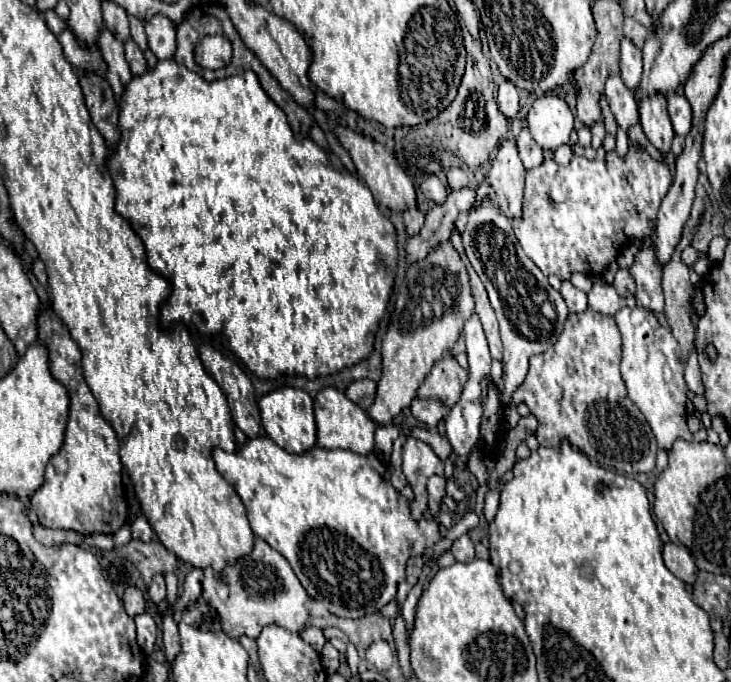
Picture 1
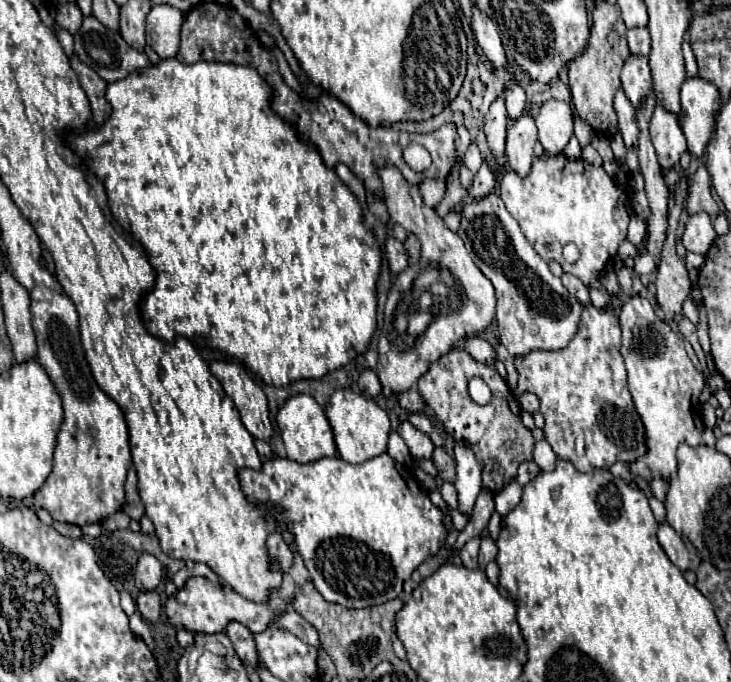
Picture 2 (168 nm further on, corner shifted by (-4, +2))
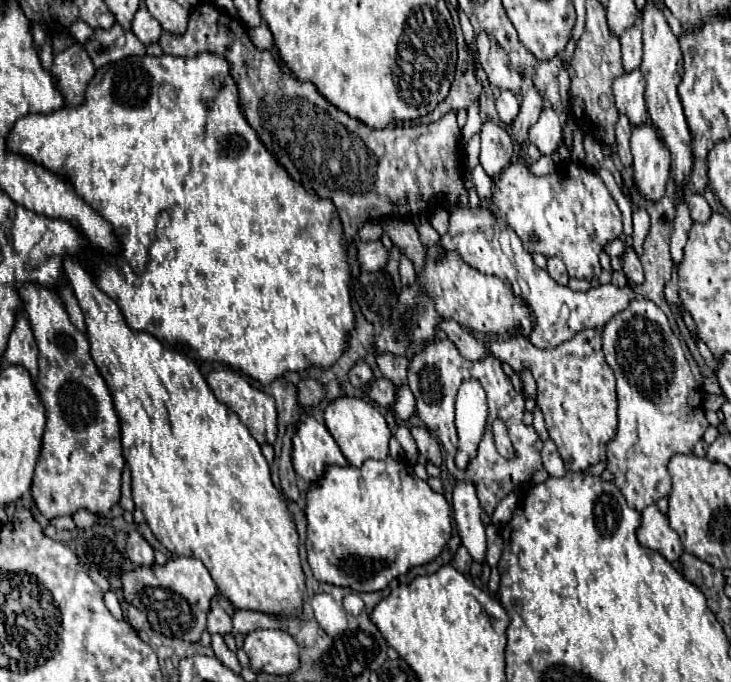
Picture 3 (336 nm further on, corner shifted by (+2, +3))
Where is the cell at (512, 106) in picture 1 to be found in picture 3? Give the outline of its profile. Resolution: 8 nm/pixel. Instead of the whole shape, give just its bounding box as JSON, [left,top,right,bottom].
[495,90,519,126]

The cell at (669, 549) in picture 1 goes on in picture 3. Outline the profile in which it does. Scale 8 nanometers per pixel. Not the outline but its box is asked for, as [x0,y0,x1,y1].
[637,504,683,562]

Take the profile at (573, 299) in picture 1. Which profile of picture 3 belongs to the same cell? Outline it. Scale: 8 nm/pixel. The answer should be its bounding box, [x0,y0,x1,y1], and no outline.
[547,256,569,284]

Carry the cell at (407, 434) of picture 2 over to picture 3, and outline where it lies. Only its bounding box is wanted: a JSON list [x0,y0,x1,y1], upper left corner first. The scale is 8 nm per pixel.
[393,384,415,420]

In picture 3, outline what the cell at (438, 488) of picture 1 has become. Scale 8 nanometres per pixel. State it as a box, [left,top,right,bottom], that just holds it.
[395,426,417,464]

